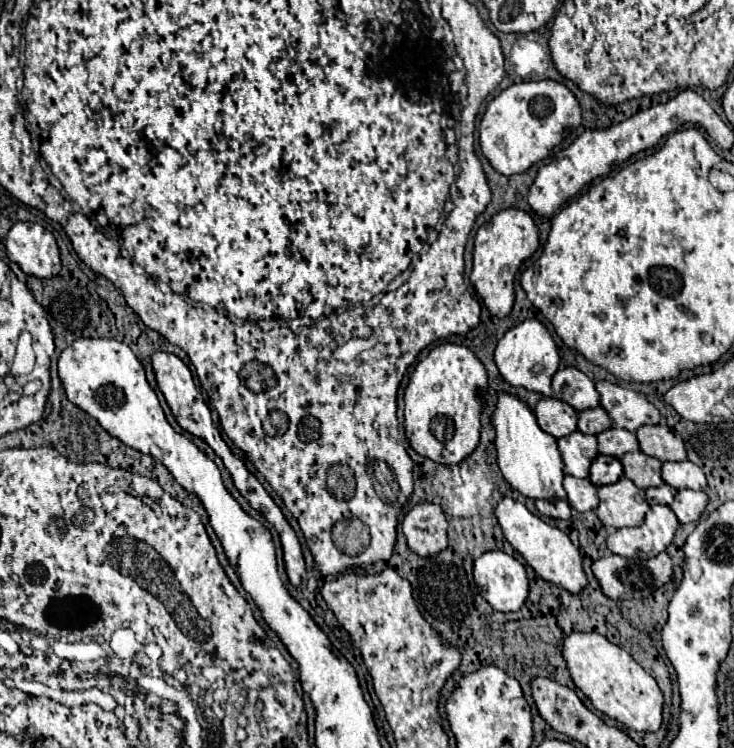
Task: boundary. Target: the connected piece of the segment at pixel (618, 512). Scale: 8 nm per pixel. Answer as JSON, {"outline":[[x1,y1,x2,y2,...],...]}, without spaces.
{"outline":[[621,476,619,482,599,486,599,508,597,516,607,528,627,528,643,524,649,510,645,490,637,488,629,478]]}

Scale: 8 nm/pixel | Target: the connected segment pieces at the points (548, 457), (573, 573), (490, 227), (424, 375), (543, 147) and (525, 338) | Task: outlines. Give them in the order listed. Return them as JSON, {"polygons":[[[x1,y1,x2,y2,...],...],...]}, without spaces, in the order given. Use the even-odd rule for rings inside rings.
{"polygons":[[[497,394,497,408,493,414,493,426,497,432,497,462,505,480,527,498,565,498,563,490,563,458,557,448,557,440,543,432,537,424,533,410,511,394]],[[503,498,495,510,497,520,503,528,503,534,507,542,533,566,533,570,547,582,565,588,571,594,579,594,587,586,587,576,583,572,583,562,579,548,569,540,565,532,561,532,555,526,545,524,541,518,533,516,521,502,515,502,511,498]],[[517,208,501,210,497,212,487,224,483,224,477,230,475,236,475,250,473,250,473,270,471,270,471,284,487,310,497,316,505,318,509,316,513,308,513,280,519,270,519,266,533,256,533,252,539,246,539,234,533,218]],[[441,344,433,348,413,370,411,382,405,390,404,427,406,437,409,438,411,448,437,464,459,464,463,458,467,458,479,444,479,430,481,430,481,400,479,392,485,390,487,384,487,372,479,358,465,346,457,344]],[[539,80,539,82,519,82,505,88,499,96,495,96,479,124,479,144,483,156,489,160,489,164,503,176,511,174,523,174,527,172,535,162,545,160,551,150,569,134,573,128,581,124,581,108,577,98,569,92,569,88,555,80]],[[529,318,517,326,513,326,499,342,497,342,497,348,495,348,495,354,493,354,493,360,501,372,501,376,505,378,505,382,509,382,511,386,523,386,525,390,529,392,539,392,547,398,553,396,553,390,551,390,551,378,553,374,557,372,559,368,559,352,557,352,557,346,551,338,551,334,547,332,547,328,535,320,535,318],[535,364,543,364,545,372,543,374,533,374,531,368]]]}

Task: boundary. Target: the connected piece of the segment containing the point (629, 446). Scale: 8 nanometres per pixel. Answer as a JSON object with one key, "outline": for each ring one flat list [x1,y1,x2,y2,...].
{"outline":[[609,428,607,432,601,432,597,436,599,440,599,452,607,454,607,456,615,456,621,458,627,452,637,452,639,450,639,442,637,436,629,430,623,428]]}

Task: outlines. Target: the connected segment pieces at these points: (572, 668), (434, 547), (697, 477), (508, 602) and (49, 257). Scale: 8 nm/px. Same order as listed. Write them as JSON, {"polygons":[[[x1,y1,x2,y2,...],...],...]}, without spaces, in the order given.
{"polygons":[[[573,632,565,638,563,644,563,658,567,660,567,668,571,672,571,678,575,682,575,686,591,700,591,704,603,712,605,716,633,728,639,732,657,732,661,728,661,720,663,720,663,692,659,690,655,678,651,674,647,674,623,648,611,644,605,636,601,634,583,634,583,632]],[[417,504,402,522,408,547,422,558,447,548,447,520,439,506]],[[689,460,665,462,663,464,663,480,677,490,683,490,683,488,705,490,707,488,707,480,705,480,703,470,695,464,691,464]],[[493,550,485,552,475,560,475,582,483,590,485,600,491,604,491,608,499,612,517,612,523,602,529,596,529,578,527,572,523,570,523,564,515,560,513,556,505,554,503,550]],[[17,222,5,238,7,258,25,274,35,278,53,278,61,270,59,248,51,232,31,222]]]}

